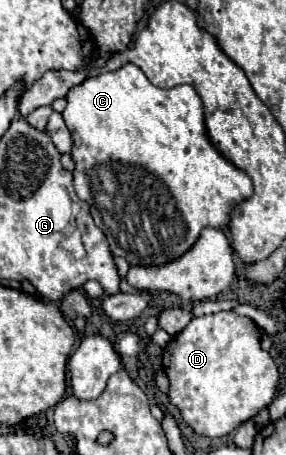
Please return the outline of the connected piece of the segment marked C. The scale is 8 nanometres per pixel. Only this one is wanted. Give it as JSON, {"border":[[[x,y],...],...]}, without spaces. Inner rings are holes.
{"border":[[[126,64],[114,72],[104,72],[72,86],[66,102],[62,116],[74,142],[74,188],[80,200],[90,204],[90,214],[96,226],[104,230],[112,256],[122,256],[130,264],[140,266],[170,262],[196,242],[204,226],[226,228],[232,206],[252,194],[250,178],[210,144],[204,128],[202,100],[188,84],[158,88],[138,66]],[[104,166],[110,166],[110,172],[98,174],[98,168]]]}

